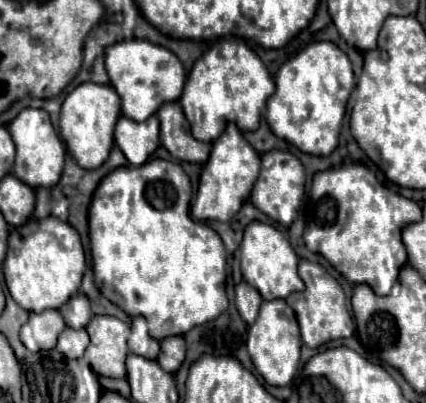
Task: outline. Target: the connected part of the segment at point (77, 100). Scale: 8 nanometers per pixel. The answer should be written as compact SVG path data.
M84 82L74 88L60 112L60 136L66 142L70 156L86 170L102 166L112 150L112 130L120 118L120 96L112 86L100 86L94 82Z

